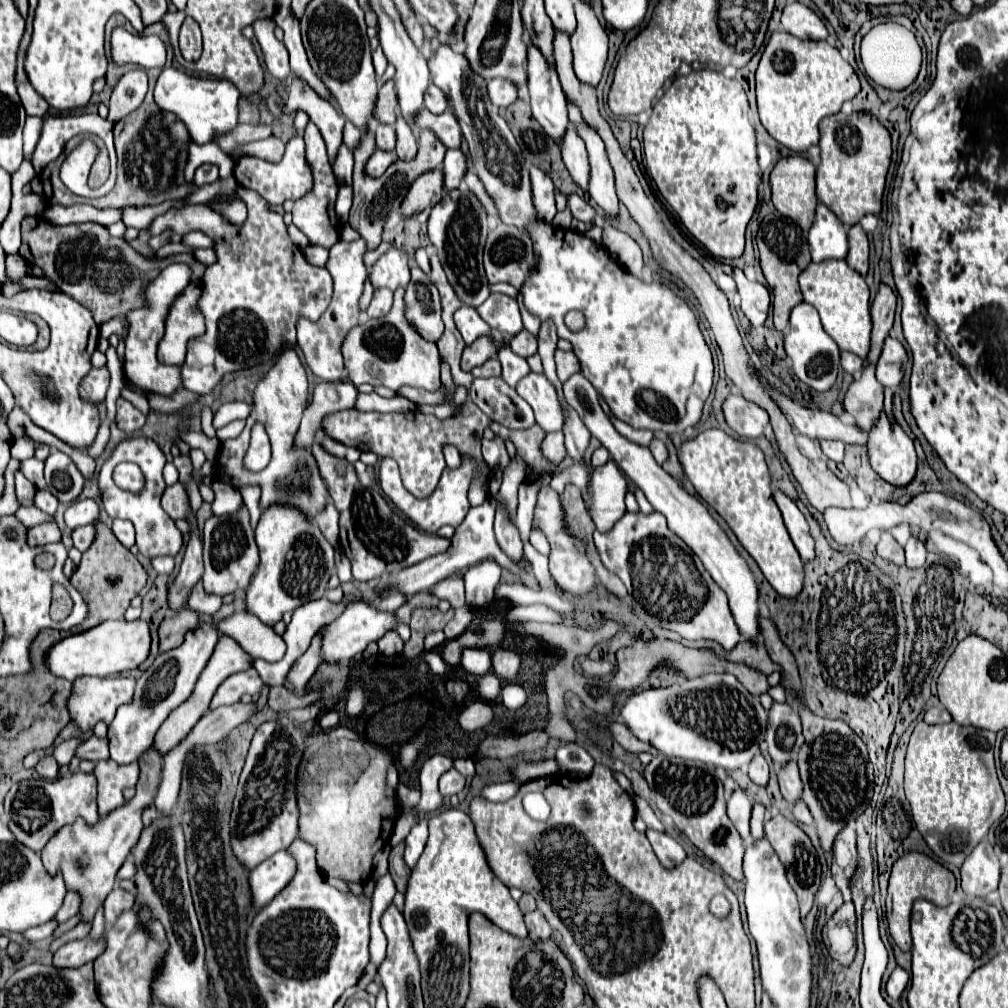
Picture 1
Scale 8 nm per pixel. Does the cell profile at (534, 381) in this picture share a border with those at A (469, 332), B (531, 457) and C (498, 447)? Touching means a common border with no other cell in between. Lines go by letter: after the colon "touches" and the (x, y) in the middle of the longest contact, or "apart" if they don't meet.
A: apart
B: touches (541, 427)
C: apart

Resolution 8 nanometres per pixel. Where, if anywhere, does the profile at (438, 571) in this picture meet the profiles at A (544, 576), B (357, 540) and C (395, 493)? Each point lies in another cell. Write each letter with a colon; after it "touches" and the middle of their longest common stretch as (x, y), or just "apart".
A: touches (534, 576)
B: touches (419, 562)
C: touches (463, 518)

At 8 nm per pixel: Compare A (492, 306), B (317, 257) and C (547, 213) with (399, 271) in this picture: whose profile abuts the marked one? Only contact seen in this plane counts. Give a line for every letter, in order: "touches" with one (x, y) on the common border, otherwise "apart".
A: apart
B: apart
C: apart

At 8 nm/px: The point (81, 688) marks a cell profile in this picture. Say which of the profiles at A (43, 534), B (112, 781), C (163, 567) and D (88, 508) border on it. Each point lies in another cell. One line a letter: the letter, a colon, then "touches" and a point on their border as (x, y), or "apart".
A: apart
B: apart
C: apart
D: apart

